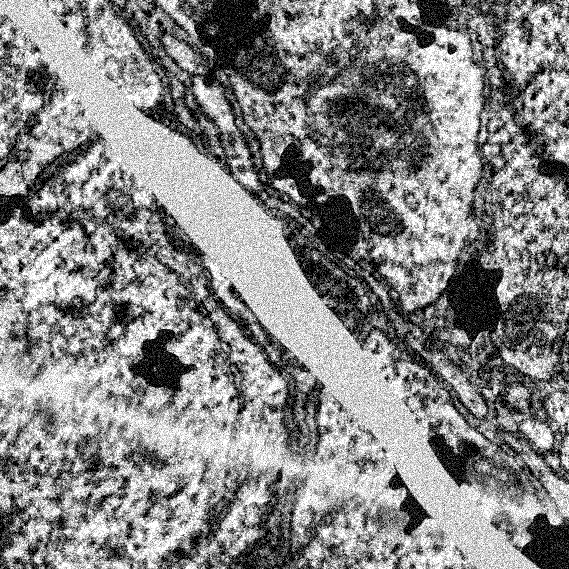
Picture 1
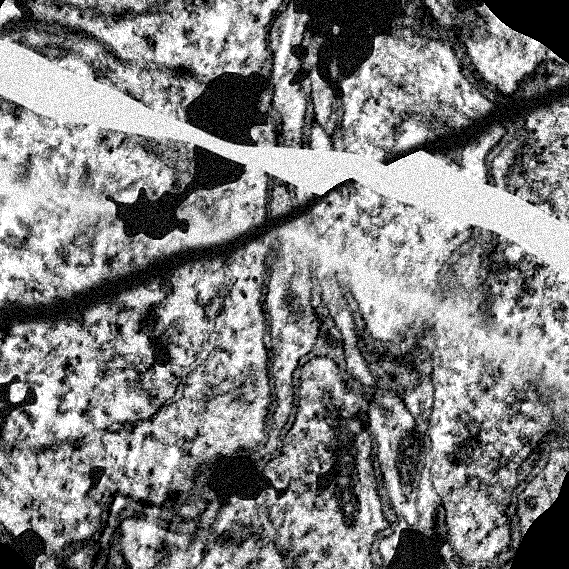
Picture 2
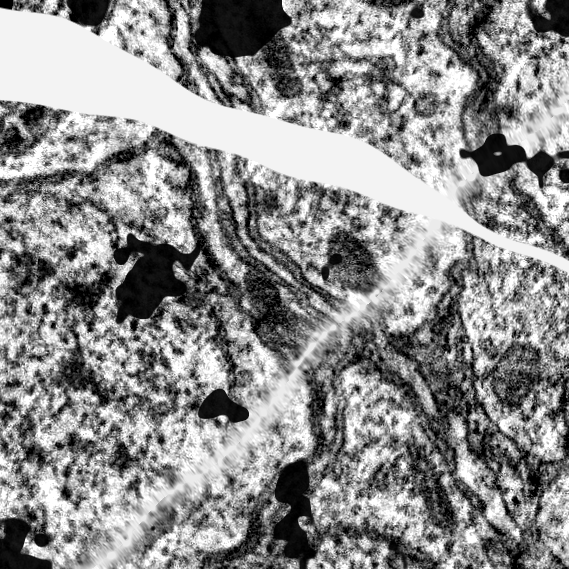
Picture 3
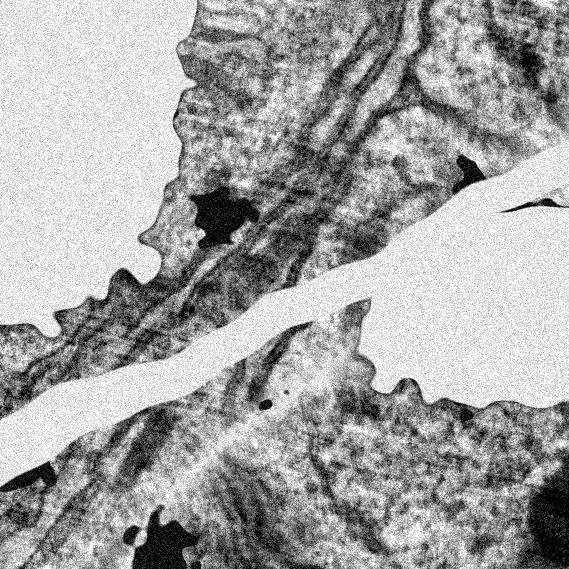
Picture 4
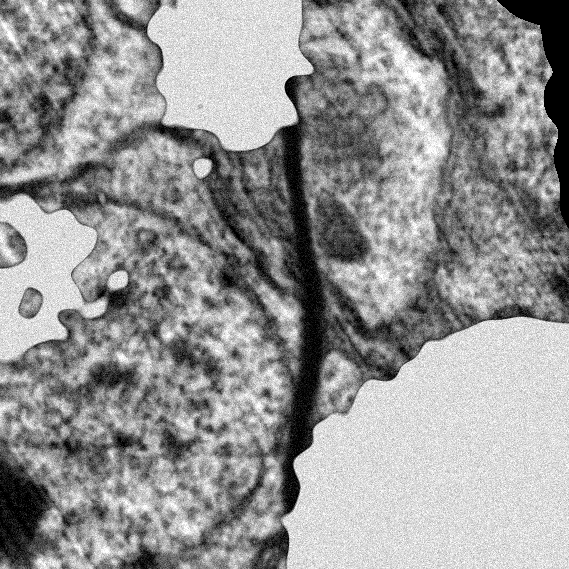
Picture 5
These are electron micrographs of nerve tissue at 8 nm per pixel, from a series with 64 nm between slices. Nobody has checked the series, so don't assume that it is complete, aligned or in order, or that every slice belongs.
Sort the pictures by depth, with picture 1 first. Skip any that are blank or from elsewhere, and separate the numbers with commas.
1, 5, 3, 4, 2

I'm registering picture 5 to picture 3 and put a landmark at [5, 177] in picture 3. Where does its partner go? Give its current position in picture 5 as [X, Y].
[18, 180]

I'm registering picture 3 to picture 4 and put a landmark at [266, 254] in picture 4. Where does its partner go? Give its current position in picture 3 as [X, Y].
[285, 313]

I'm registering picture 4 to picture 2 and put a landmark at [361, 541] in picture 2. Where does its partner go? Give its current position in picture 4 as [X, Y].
[113, 482]

